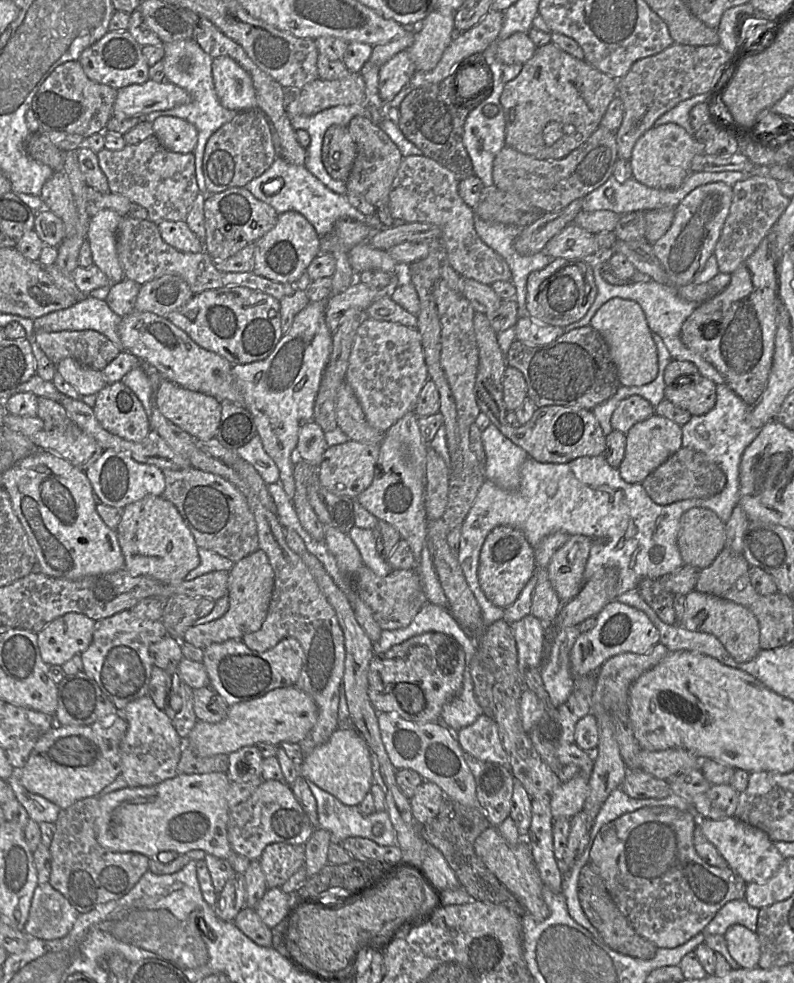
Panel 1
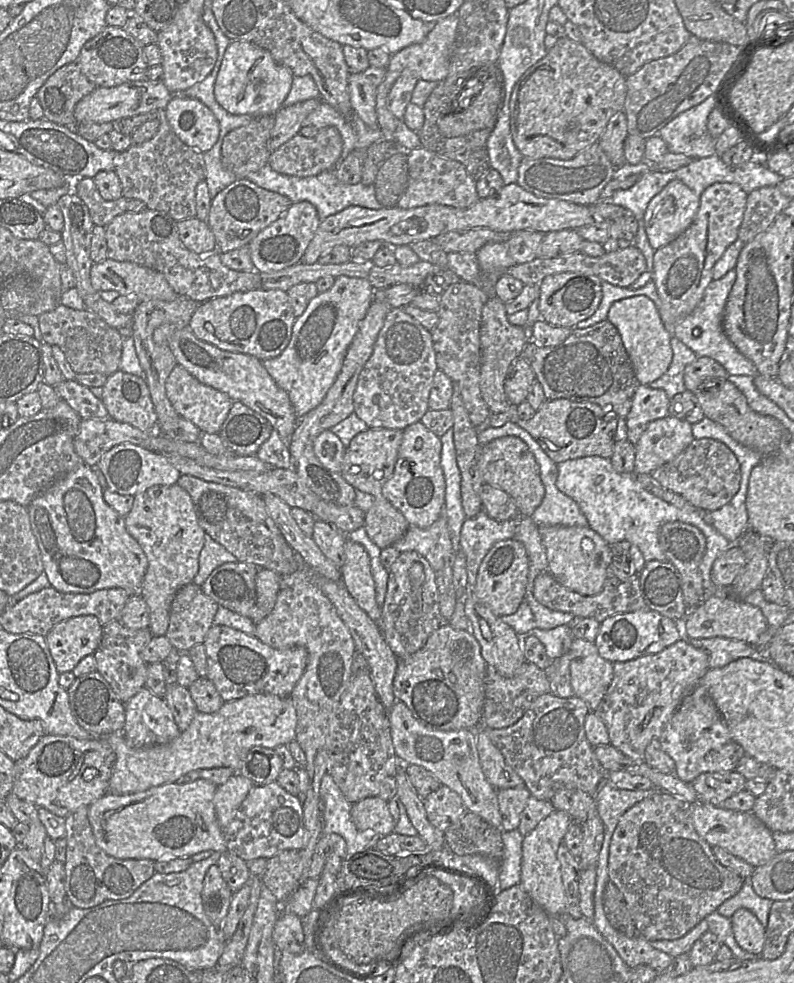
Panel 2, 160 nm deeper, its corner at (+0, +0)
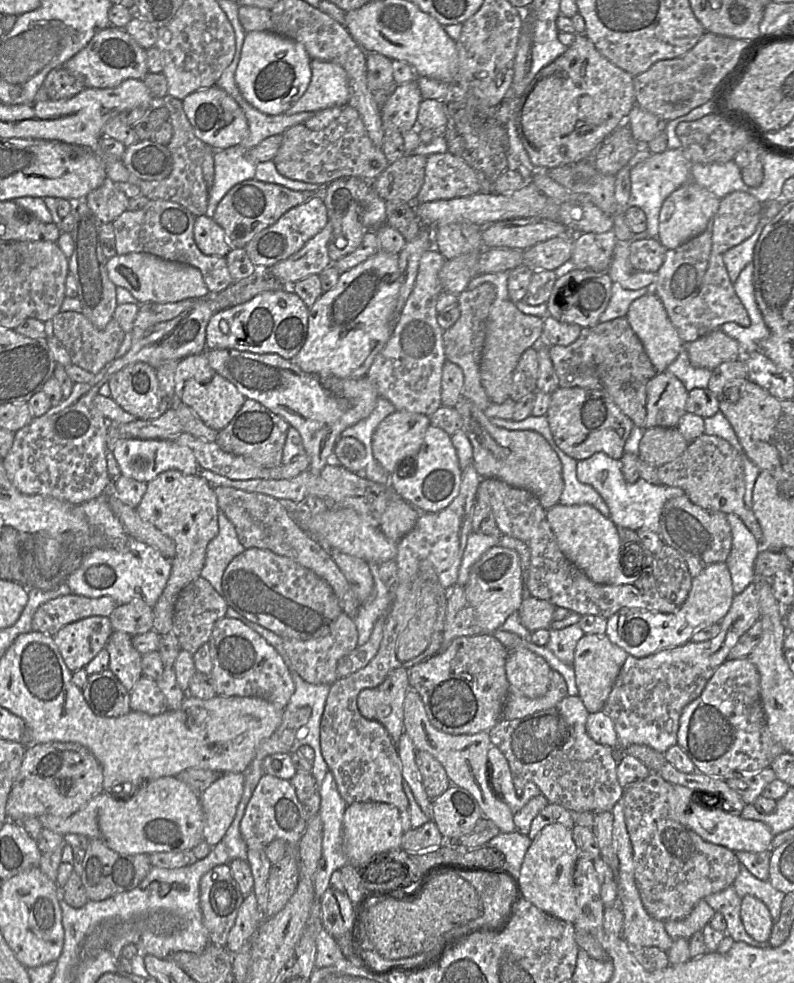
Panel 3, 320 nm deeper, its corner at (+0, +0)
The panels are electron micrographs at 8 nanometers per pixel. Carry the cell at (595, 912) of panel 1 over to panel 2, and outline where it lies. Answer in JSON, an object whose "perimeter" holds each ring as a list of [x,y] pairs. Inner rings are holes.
{"perimeter":[[[610,880],[604,890],[603,905],[605,915],[615,930],[629,938],[639,936],[622,893]]]}

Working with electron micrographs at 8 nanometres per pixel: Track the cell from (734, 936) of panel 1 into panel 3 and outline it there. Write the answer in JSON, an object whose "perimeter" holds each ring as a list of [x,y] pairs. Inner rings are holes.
{"perimeter":[[[742,898],[740,917],[747,934],[758,942],[769,940],[774,925],[768,907],[758,898]]]}

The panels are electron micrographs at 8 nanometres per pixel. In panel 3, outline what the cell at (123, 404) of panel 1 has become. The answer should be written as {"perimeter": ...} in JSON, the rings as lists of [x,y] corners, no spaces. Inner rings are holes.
{"perimeter":[[[148,363],[127,365],[107,383],[110,398],[136,419],[156,419],[171,406],[170,398],[160,388],[156,368]]]}

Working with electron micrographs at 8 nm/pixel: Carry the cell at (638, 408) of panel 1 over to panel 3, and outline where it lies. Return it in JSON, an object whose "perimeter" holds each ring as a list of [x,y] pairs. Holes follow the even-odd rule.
{"perimeter":[[[666,371],[657,373],[645,385],[646,420],[644,429],[676,428],[686,413],[688,391],[683,383]]]}

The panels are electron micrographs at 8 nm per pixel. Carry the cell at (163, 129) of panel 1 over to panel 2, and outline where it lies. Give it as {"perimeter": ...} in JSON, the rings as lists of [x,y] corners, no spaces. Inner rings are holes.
{"perimeter":[[[174,95],[165,108],[166,118],[179,139],[202,153],[210,150],[219,138],[219,122],[201,101]]]}

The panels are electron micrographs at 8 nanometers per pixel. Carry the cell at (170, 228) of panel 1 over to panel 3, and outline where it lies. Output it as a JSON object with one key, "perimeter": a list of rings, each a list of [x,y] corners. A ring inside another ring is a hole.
{"perimeter":[[[207,215],[196,217],[194,240],[201,252],[208,256],[226,257],[232,249],[223,228]]]}

